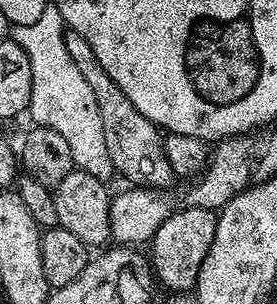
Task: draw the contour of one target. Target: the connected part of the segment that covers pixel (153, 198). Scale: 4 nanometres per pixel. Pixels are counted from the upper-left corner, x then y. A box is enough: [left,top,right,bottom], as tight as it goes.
[109,134,257,246]

